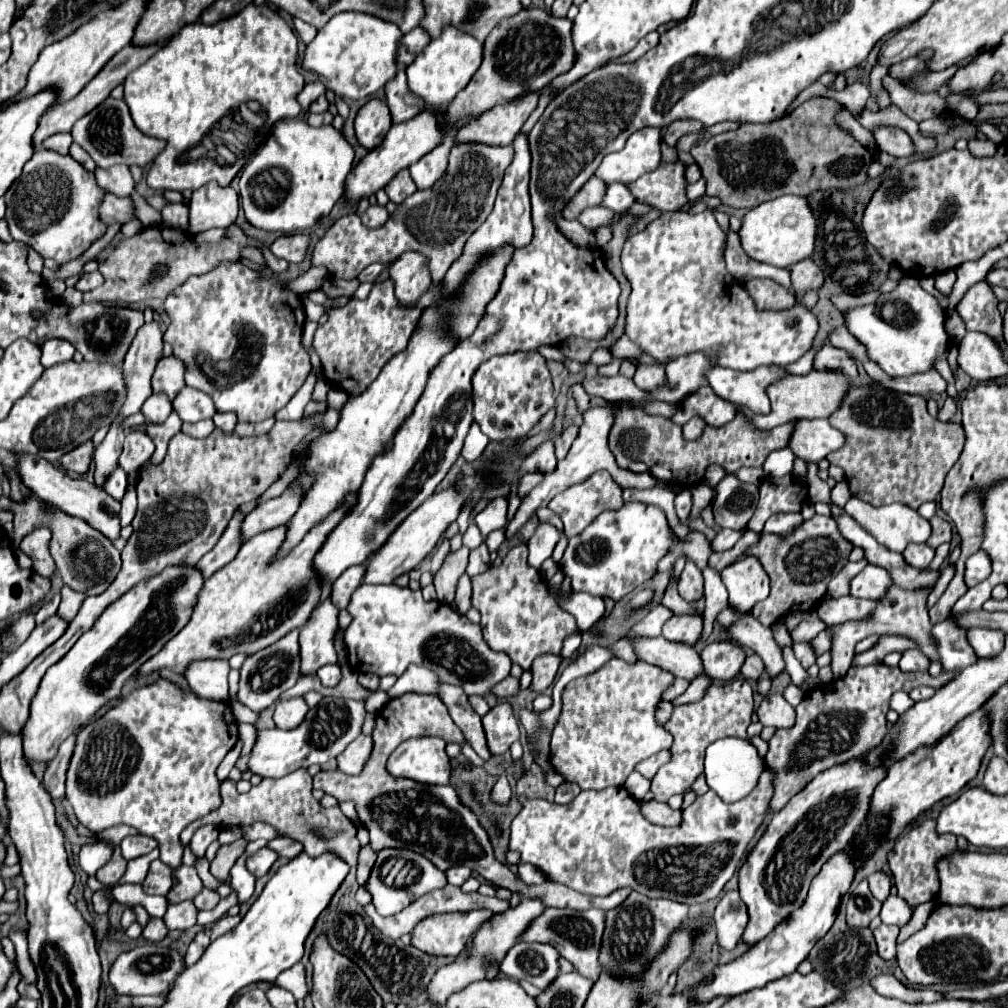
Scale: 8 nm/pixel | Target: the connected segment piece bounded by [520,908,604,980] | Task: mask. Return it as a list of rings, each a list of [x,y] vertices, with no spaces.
[[[548,908],[528,924],[528,928],[520,936],[520,942],[552,944],[560,952],[560,956],[570,960],[582,976],[596,980],[602,972],[602,964],[598,960],[600,946],[602,946],[602,932],[604,932],[604,912],[598,908],[590,908],[586,912],[576,912],[576,910],[568,910],[568,908],[564,908],[564,910]]]

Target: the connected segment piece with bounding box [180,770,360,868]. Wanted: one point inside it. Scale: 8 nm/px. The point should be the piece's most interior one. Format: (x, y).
(287, 804)

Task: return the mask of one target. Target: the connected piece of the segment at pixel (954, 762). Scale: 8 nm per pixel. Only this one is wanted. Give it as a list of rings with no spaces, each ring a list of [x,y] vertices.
[[[984,710],[968,714],[940,742],[934,746],[922,746],[902,758],[902,762],[894,762],[894,766],[888,768],[888,776],[874,790],[870,816],[888,816],[892,820],[888,838],[896,838],[918,814],[928,810],[934,802],[958,794],[970,780],[976,778],[990,742],[988,714]]]

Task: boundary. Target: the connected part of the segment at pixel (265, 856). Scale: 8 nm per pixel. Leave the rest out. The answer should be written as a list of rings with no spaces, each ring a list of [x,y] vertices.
[[[262,848],[256,854],[252,854],[252,856],[246,858],[246,868],[256,878],[260,878],[260,876],[264,876],[270,870],[270,866],[276,862],[276,858],[278,858],[278,854],[272,854],[270,848]]]

